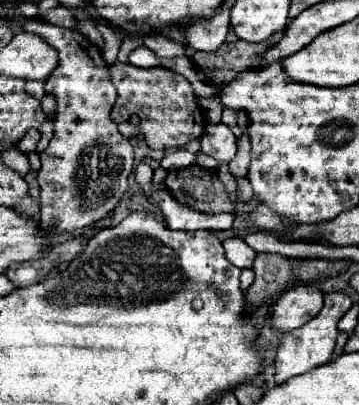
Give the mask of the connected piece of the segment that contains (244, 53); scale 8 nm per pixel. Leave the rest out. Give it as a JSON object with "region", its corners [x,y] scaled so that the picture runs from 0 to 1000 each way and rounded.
{"region":[[[783,77],[755,86],[749,96],[727,106],[682,106],[682,101],[655,101],[655,106],[627,106],[610,116],[610,126],[593,131],[543,131],[543,156],[565,170],[582,175],[588,200],[604,215],[627,215],[649,190],[660,190],[671,175],[694,175],[705,165],[733,160],[727,136],[738,121],[766,111],[783,96]]]}

